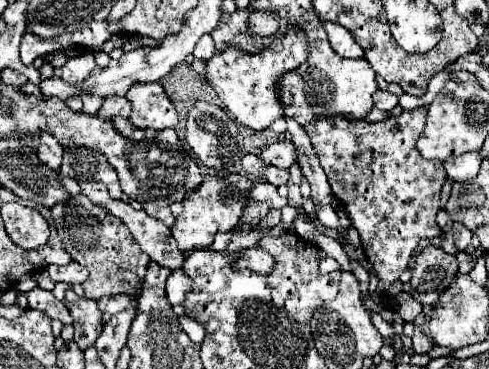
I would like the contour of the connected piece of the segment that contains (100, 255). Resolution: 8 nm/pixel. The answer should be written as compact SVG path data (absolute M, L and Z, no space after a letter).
M85 195L71 197L69 203L59 203L51 211L65 249L69 255L73 255L73 261L87 267L89 271L89 277L83 281L85 297L97 301L105 295L117 293L137 295L137 291L143 287L151 259L139 249L135 239L129 235L129 229L117 217L109 215L105 207L91 203Z

